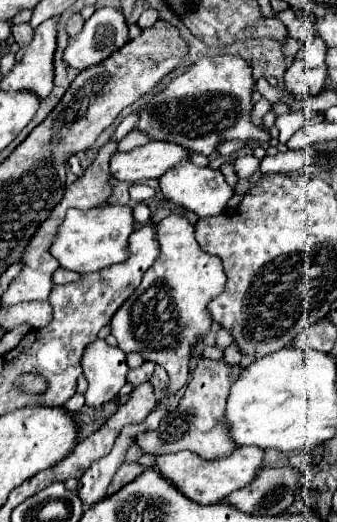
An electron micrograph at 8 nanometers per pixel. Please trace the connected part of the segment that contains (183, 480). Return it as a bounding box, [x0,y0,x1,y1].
[155,447,265,505]

